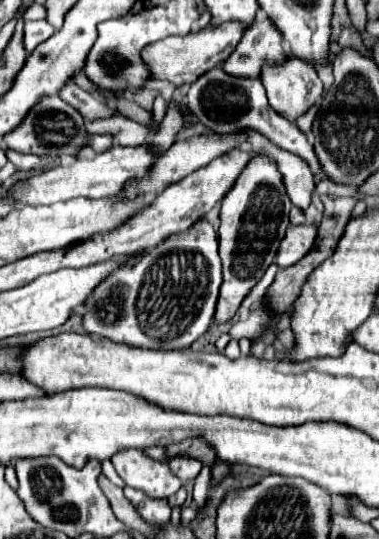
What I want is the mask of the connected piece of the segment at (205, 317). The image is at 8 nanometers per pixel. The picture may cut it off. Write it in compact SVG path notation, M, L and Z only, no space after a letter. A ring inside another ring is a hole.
M200 220L194 226L190 226L188 232L170 236L162 244L152 248L150 254L146 254L146 258L142 258L142 262L138 262L138 266L134 266L134 270L118 270L118 274L112 274L110 278L106 278L106 282L102 282L102 286L98 286L98 290L94 290L94 294L90 294L90 300L86 300L88 312L84 314L84 328L94 336L104 336L104 338L134 346L134 348L188 348L196 338L206 334L210 324L214 322L220 284L222 284L222 264L220 264L220 256L218 256L218 238L216 238L214 228L208 222Z

